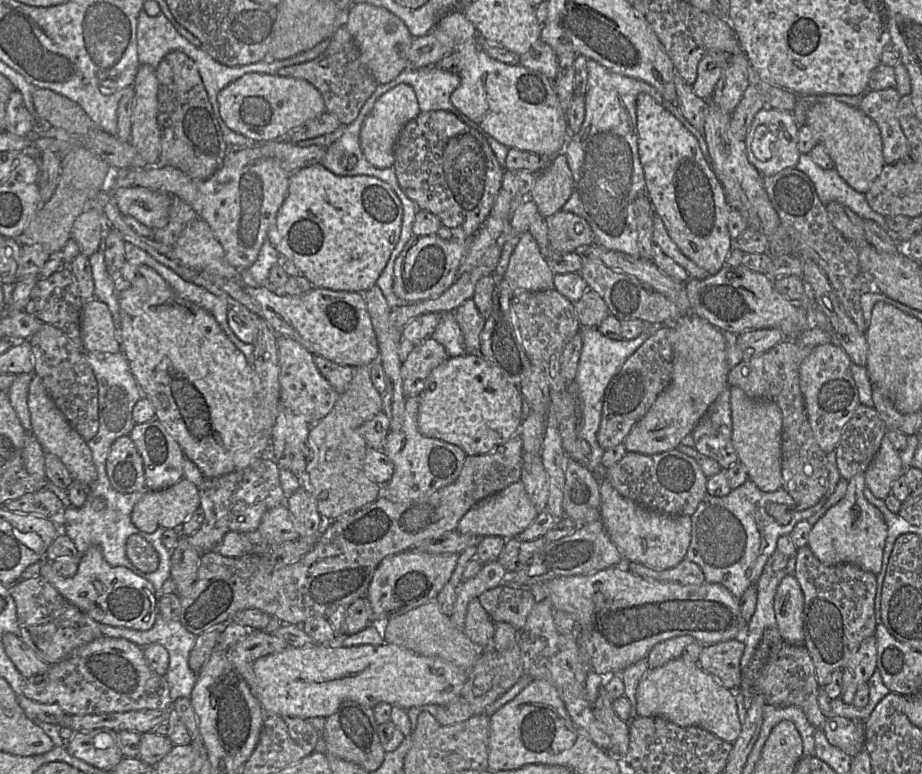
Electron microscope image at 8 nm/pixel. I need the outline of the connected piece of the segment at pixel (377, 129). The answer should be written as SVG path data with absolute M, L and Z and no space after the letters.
M399 84L383 94L364 120L360 131L360 143L366 159L377 168L394 165L394 148L402 128L419 113L419 104L414 89Z

